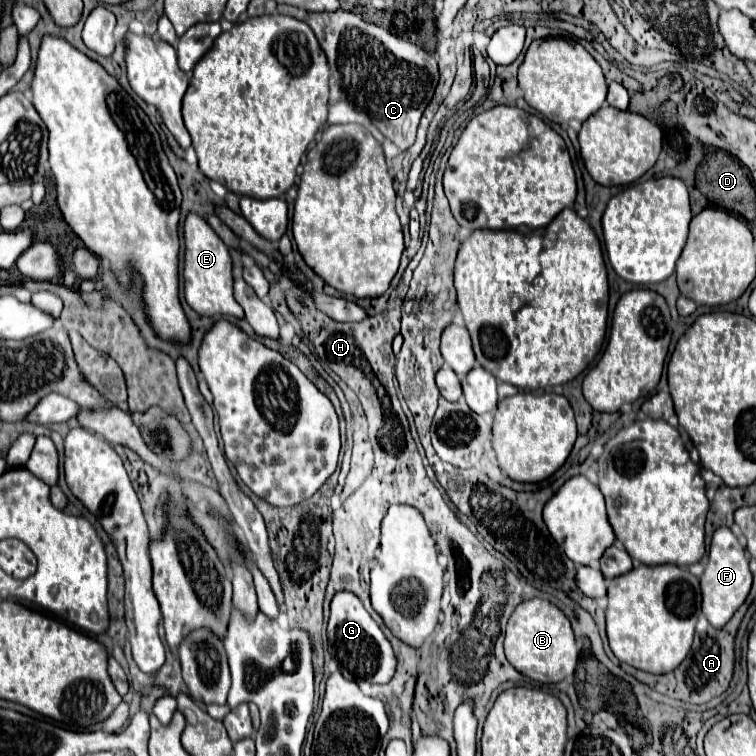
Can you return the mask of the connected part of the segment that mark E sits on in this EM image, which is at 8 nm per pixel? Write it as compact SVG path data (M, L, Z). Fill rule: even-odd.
M190 213L184 225L184 237L186 237L186 255L184 255L184 297L188 305L206 317L212 315L230 315L236 319L244 319L242 307L236 303L232 295L232 257L228 253L228 247L224 241L210 229L204 217Z

